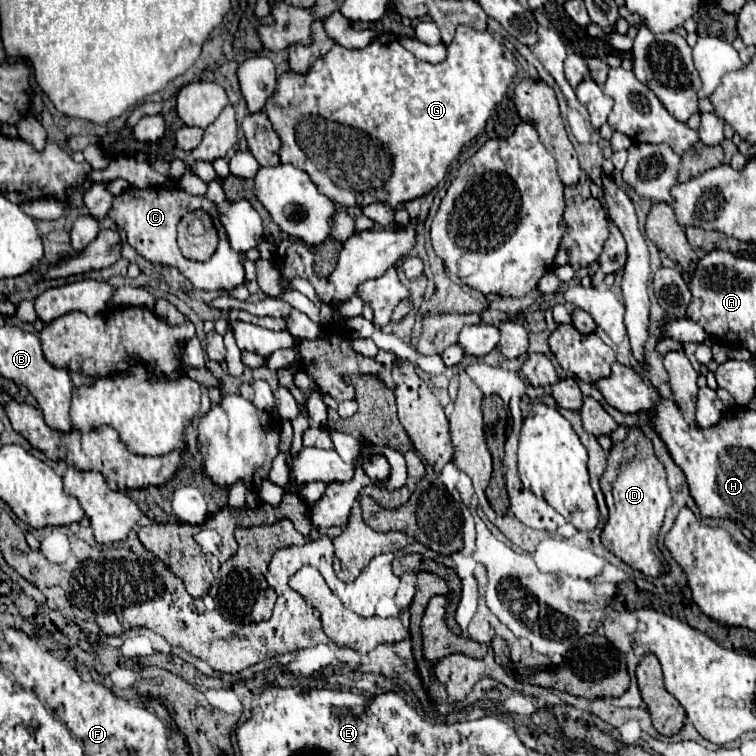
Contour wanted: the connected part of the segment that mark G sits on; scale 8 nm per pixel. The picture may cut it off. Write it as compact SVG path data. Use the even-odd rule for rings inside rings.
M458 26L452 44L448 46L448 56L440 64L428 64L428 62L416 60L416 56L412 52L408 52L406 48L402 48L398 44L394 34L382 34L370 46L366 46L362 50L348 50L348 48L336 44L324 58L316 60L312 64L312 68L308 70L308 74L304 74L304 76L298 76L292 72L280 76L274 96L266 102L266 114L282 140L280 160L284 164L296 164L296 168L304 168L304 172L308 172L308 176L312 176L312 182L316 184L316 188L320 188L320 192L324 192L324 196L328 196L330 200L334 200L336 204L342 204L342 206L366 206L372 202L388 202L392 208L396 208L398 204L426 196L432 188L438 186L438 182L446 176L452 160L458 156L462 146L468 144L476 134L480 134L484 130L486 120L494 112L496 104L504 98L504 94L510 86L510 80L514 76L516 76L514 62L510 62L506 58L502 44L496 42L490 32L476 32L468 26Z

